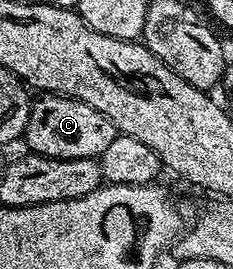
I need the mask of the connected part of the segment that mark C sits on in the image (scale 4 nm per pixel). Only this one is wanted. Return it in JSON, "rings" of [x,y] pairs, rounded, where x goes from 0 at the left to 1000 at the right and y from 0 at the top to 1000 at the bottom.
{"rings":[[[189,346],[137,375],[107,532],[116,528],[112,554],[129,569],[197,587],[421,591],[451,565],[451,550],[468,550],[498,494],[485,446],[382,401],[382,387],[326,364],[283,364],[275,349]]]}

